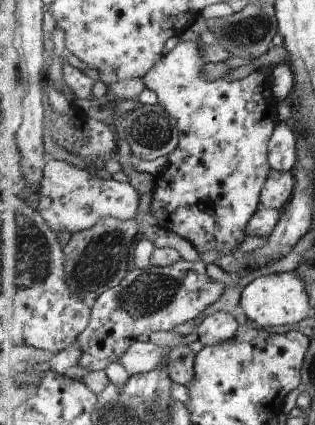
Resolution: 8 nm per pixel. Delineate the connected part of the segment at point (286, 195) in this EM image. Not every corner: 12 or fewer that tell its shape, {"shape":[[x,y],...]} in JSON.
{"shape":[[271,170],[261,204],[282,211],[295,188],[293,172]]}

